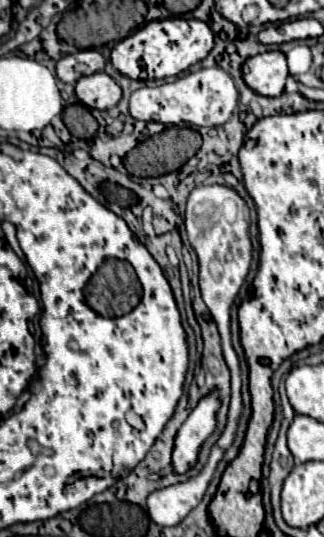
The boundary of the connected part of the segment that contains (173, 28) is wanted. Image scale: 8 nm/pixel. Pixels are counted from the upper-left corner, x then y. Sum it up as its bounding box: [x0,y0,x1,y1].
[112,17,214,79]

